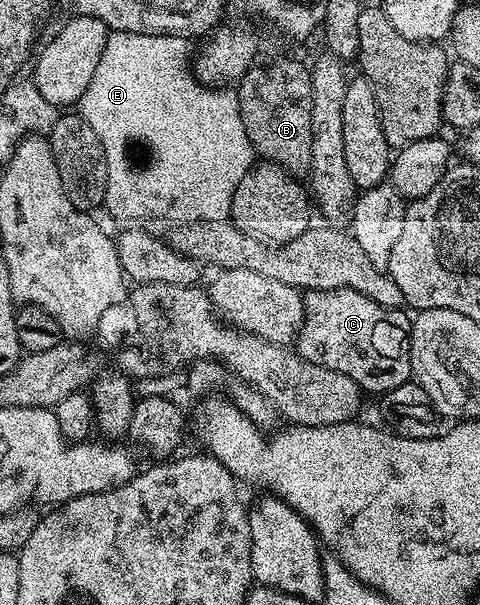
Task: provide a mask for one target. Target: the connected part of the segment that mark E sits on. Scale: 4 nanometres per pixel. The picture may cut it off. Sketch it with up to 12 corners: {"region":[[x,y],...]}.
{"region":[[116,33],[80,102],[122,223],[230,216],[256,161],[191,42]]}

